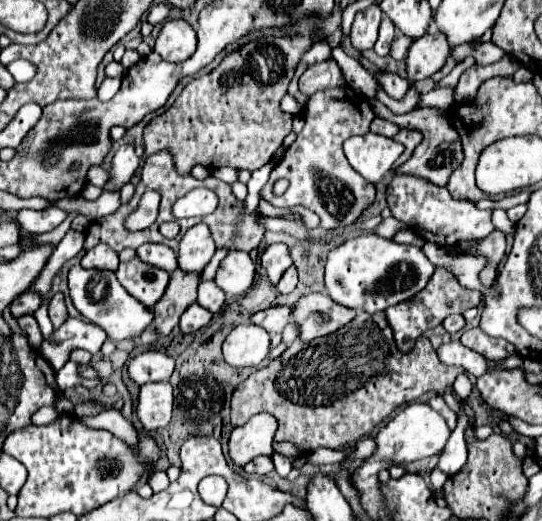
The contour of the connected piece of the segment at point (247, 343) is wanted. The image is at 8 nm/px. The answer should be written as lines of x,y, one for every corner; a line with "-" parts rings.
256,324
236,326
224,340
222,354
230,366
258,366
270,350
268,332

